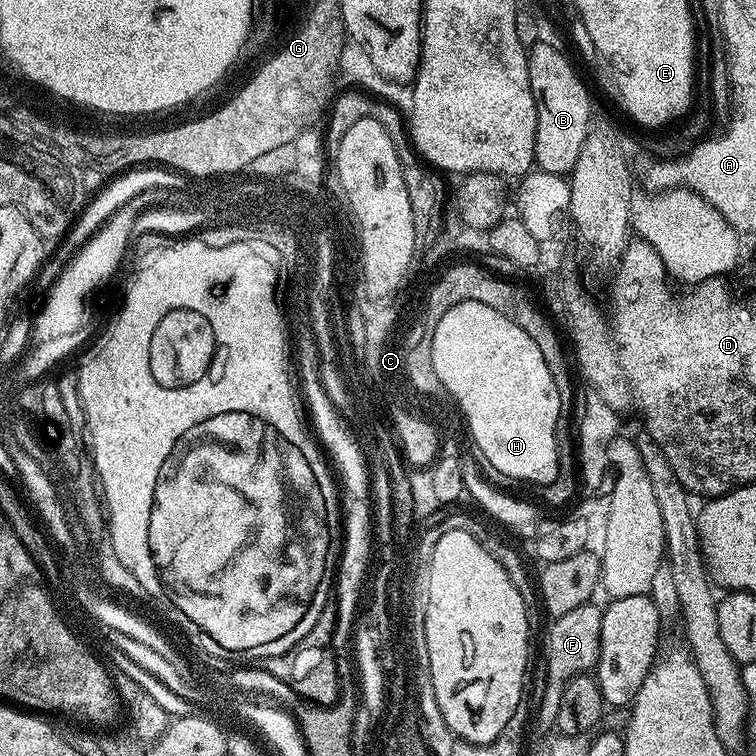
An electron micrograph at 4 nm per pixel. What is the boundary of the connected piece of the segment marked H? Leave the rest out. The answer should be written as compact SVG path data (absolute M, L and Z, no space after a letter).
M462 302L448 309L436 325L434 367L440 368L440 377L444 384L448 384L455 407L464 411L464 420L477 450L488 459L494 471L537 486L558 478L558 390L546 366L546 358L542 358L542 350L534 346L534 338L530 338L522 326L510 322L510 318L481 302Z

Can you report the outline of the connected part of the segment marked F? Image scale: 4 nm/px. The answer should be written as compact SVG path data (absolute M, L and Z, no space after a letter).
M587 602L580 606L574 606L566 614L555 617L551 621L552 626L548 630L546 642L550 646L550 652L546 655L548 662L548 681L544 684L544 697L540 700L540 720L548 726L555 725L558 706L562 702L564 688L569 680L595 669L596 660L600 656L600 626L601 605L596 602Z

